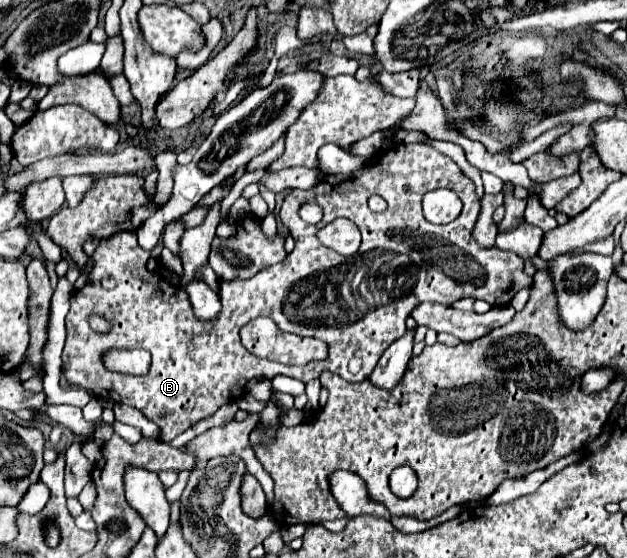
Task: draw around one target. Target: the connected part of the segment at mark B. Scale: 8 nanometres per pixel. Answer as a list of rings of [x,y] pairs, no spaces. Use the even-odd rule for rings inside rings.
[[[395,144],[393,148],[379,152],[373,158],[373,164],[357,170],[353,176],[323,176],[321,182],[317,182],[309,190],[293,188],[285,196],[283,206],[279,210],[279,218],[283,226],[287,226],[289,234],[295,240],[295,250],[289,254],[291,262],[281,262],[277,266],[271,266],[263,272],[257,272],[249,280],[237,278],[233,282],[221,282],[219,298],[223,308],[219,318],[213,322],[201,322],[199,318],[195,318],[185,290],[181,290],[171,282],[165,282],[161,274],[153,274],[145,270],[149,252],[137,244],[135,232],[119,232],[111,240],[103,240],[103,244],[97,246],[97,250],[93,252],[93,270],[87,284],[81,290],[75,290],[71,296],[71,310],[67,314],[67,342],[63,350],[63,368],[61,368],[63,376],[67,378],[69,384],[79,384],[81,388],[89,390],[99,398],[105,398],[117,404],[135,406],[151,422],[155,422],[161,428],[163,442],[173,440],[175,436],[185,432],[189,426],[193,426],[197,420],[203,420],[215,414],[223,404],[237,402],[247,392],[245,386],[253,378],[271,380],[277,374],[285,374],[301,382],[309,382],[313,378],[319,378],[321,372],[329,370],[339,374],[347,382],[363,382],[369,378],[369,374],[377,366],[381,354],[397,338],[403,336],[405,320],[411,316],[417,304],[439,302],[449,308],[455,300],[473,296],[493,306],[493,304],[509,302],[519,288],[531,286],[533,278],[523,274],[523,260],[517,254],[503,252],[499,248],[485,250],[473,242],[471,230],[477,220],[477,214],[479,214],[479,198],[475,196],[475,186],[471,178],[467,178],[449,156],[425,144]],[[435,188],[449,188],[463,202],[463,210],[459,218],[447,226],[435,226],[423,218],[421,198],[425,192]],[[371,194],[385,196],[389,208],[381,214],[371,212],[367,206],[367,198]],[[303,204],[317,204],[323,208],[323,220],[317,226],[309,226],[299,218],[299,208]],[[337,216],[347,216],[361,230],[363,240],[359,250],[353,256],[341,256],[321,246],[319,240],[315,238],[317,230],[329,224],[331,220],[335,220]],[[425,238],[435,240],[435,268],[429,266],[429,270],[427,270],[427,262],[417,250],[421,248],[421,240]],[[93,314],[103,316],[111,322],[111,330],[107,334],[95,332],[89,326],[89,316]],[[259,316],[271,318],[283,332],[315,336],[325,340],[329,344],[329,358],[323,362],[311,362],[307,366],[283,366],[283,364],[275,364],[275,362],[253,356],[251,352],[247,352],[247,348],[243,348],[239,338],[239,328]],[[135,348],[143,348],[151,352],[153,362],[151,362],[149,376],[119,374],[105,368],[103,364],[105,352],[135,350]]]

